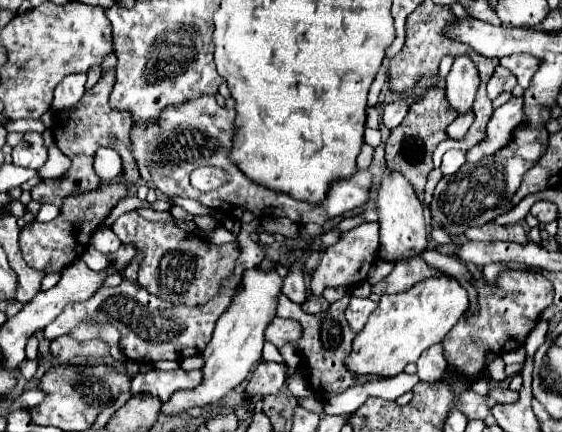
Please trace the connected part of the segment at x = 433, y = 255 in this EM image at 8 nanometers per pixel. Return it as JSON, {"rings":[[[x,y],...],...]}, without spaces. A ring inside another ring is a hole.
{"rings":[[[435,249],[423,251],[420,253],[420,257],[432,267],[454,276],[460,282],[461,286],[466,289],[470,304],[464,316],[472,316],[472,314],[478,312],[476,310],[478,308],[478,293],[470,282],[472,274],[467,270],[463,262],[454,257],[443,255]]]}

